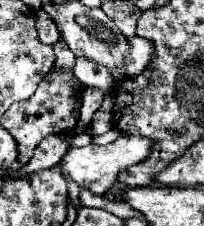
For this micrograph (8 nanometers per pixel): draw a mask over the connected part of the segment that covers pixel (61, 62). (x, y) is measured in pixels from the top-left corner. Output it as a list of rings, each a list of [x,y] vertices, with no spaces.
[[[60,37],[58,43],[54,43],[54,53],[56,53],[56,61],[54,61],[54,69],[62,67],[62,71],[72,71],[76,65],[76,55],[70,51],[70,47],[66,47],[66,41]]]

